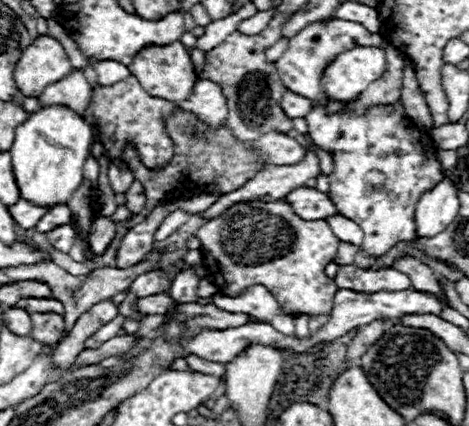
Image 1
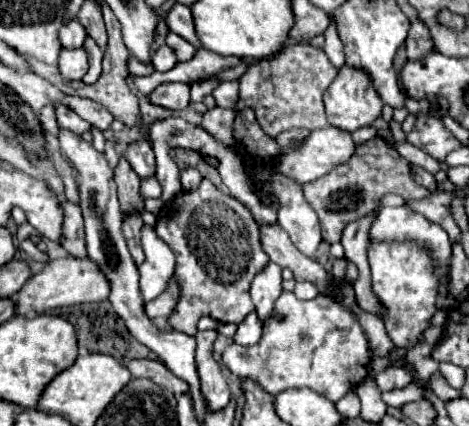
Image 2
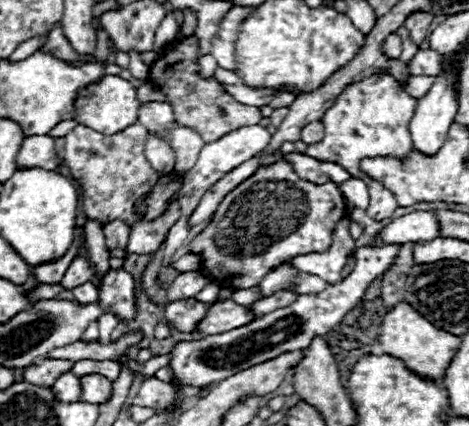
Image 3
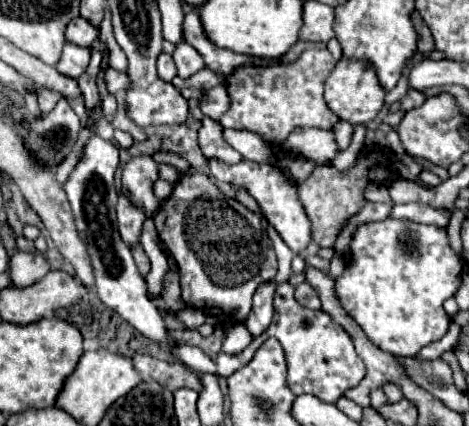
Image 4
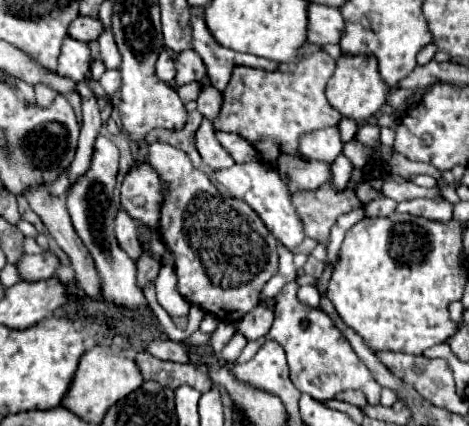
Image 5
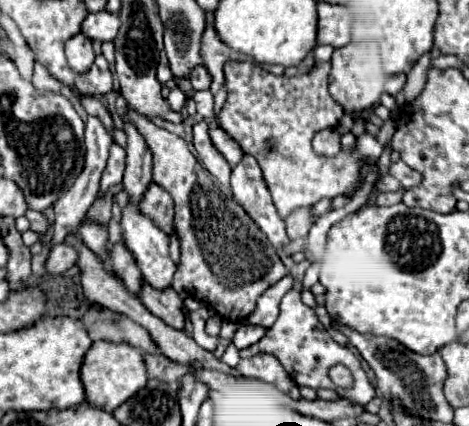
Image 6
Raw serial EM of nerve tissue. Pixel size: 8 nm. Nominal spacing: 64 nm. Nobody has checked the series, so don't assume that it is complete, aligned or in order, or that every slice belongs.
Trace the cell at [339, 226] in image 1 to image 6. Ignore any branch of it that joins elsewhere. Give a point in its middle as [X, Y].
[231, 357]

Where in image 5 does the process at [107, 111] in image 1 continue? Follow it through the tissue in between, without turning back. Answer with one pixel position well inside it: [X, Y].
[273, 109]

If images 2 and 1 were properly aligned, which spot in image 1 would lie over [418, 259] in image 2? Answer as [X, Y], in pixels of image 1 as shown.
[332, 51]

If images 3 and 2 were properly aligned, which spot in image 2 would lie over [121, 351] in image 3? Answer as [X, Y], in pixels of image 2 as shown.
[109, 94]

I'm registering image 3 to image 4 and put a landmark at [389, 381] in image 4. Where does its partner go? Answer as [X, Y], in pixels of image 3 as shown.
[389, 49]

